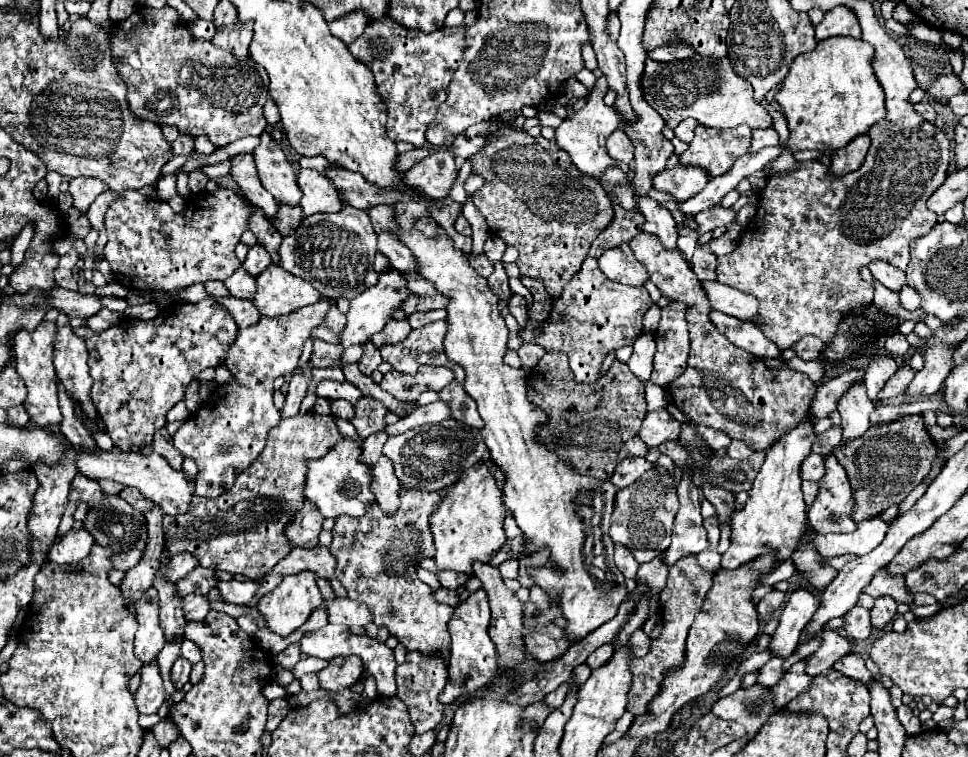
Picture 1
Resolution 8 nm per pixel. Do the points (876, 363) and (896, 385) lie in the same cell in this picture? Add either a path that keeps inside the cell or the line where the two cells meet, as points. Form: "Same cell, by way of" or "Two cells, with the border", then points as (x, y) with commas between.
Two cells, with the border (875, 402), (875, 399), (878, 398), (878, 394), (883, 390), (885, 383), (887, 383), (887, 381), (897, 372), (898, 368)

